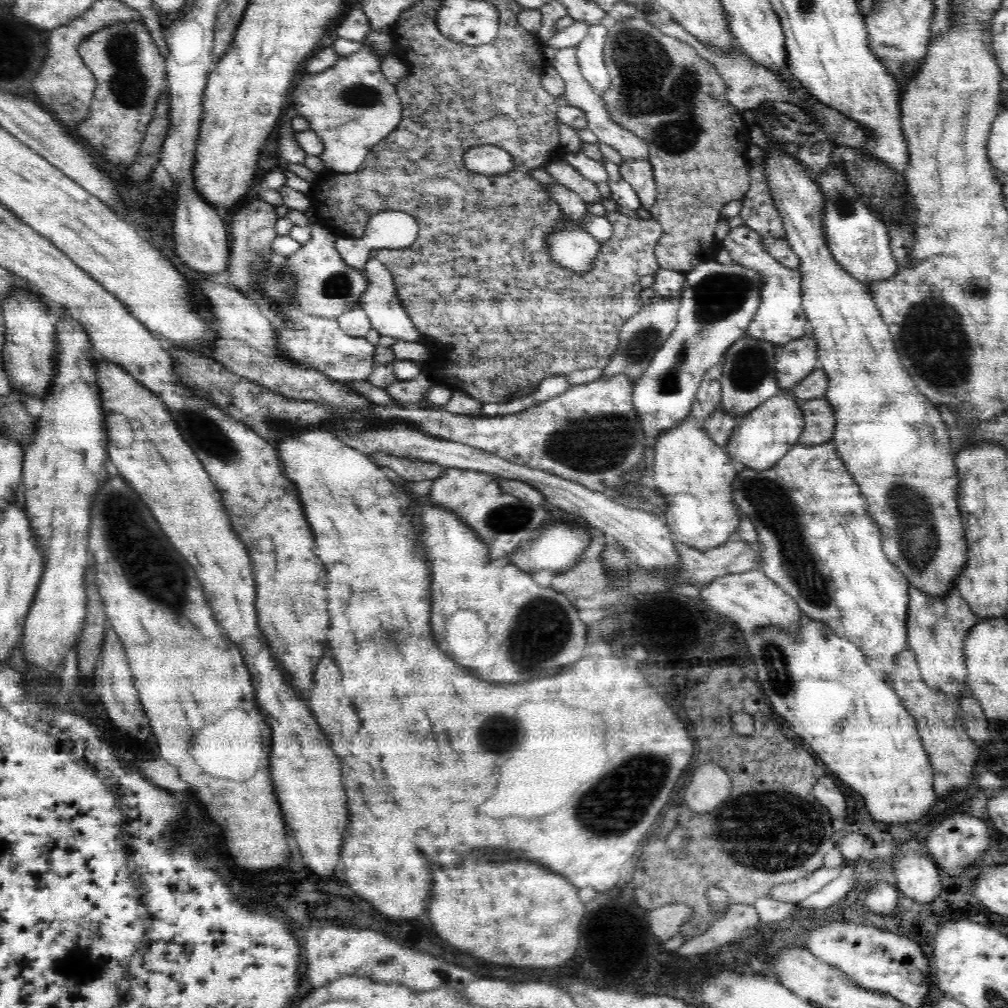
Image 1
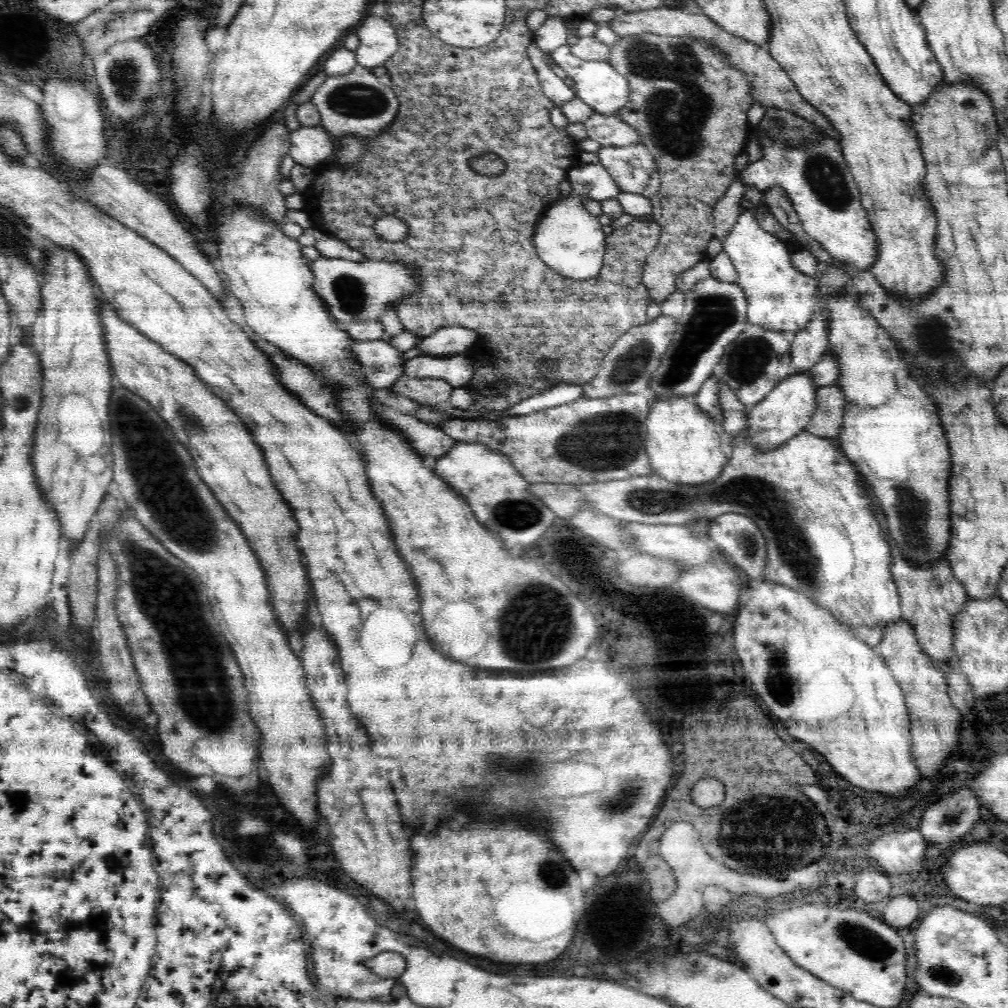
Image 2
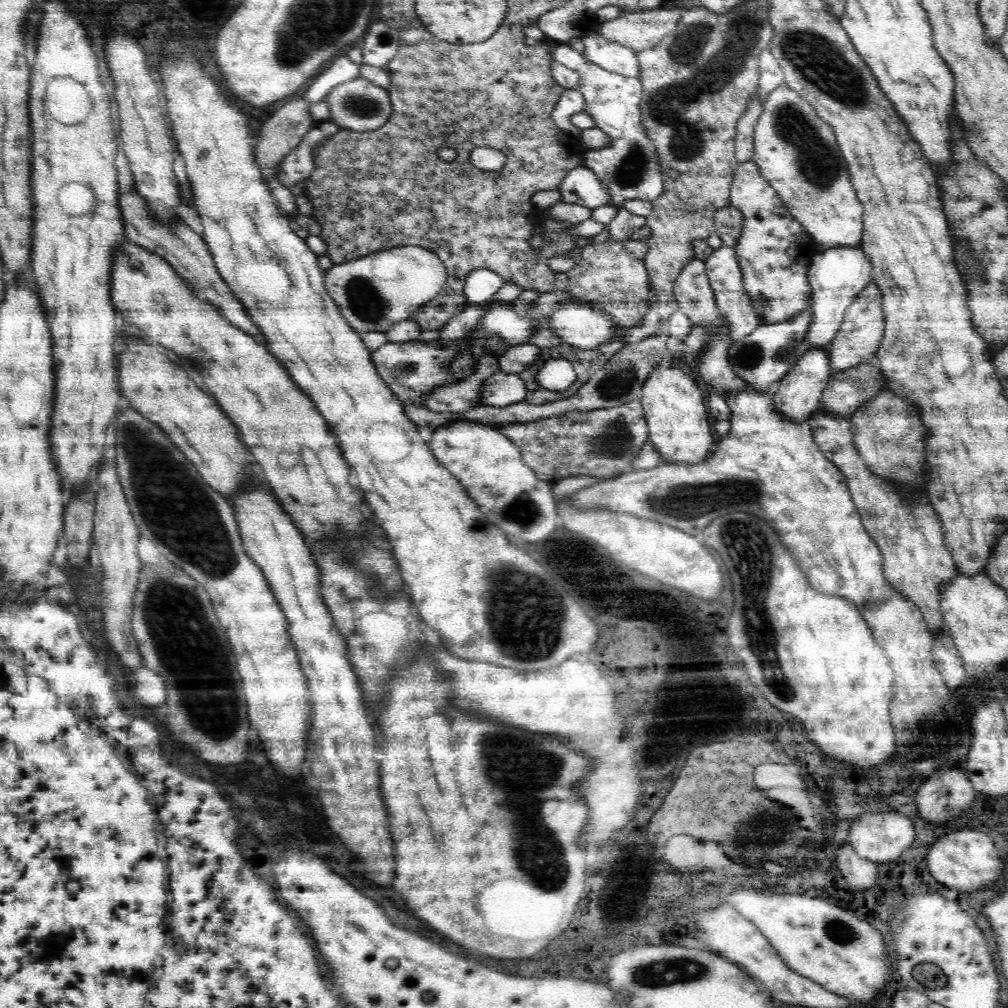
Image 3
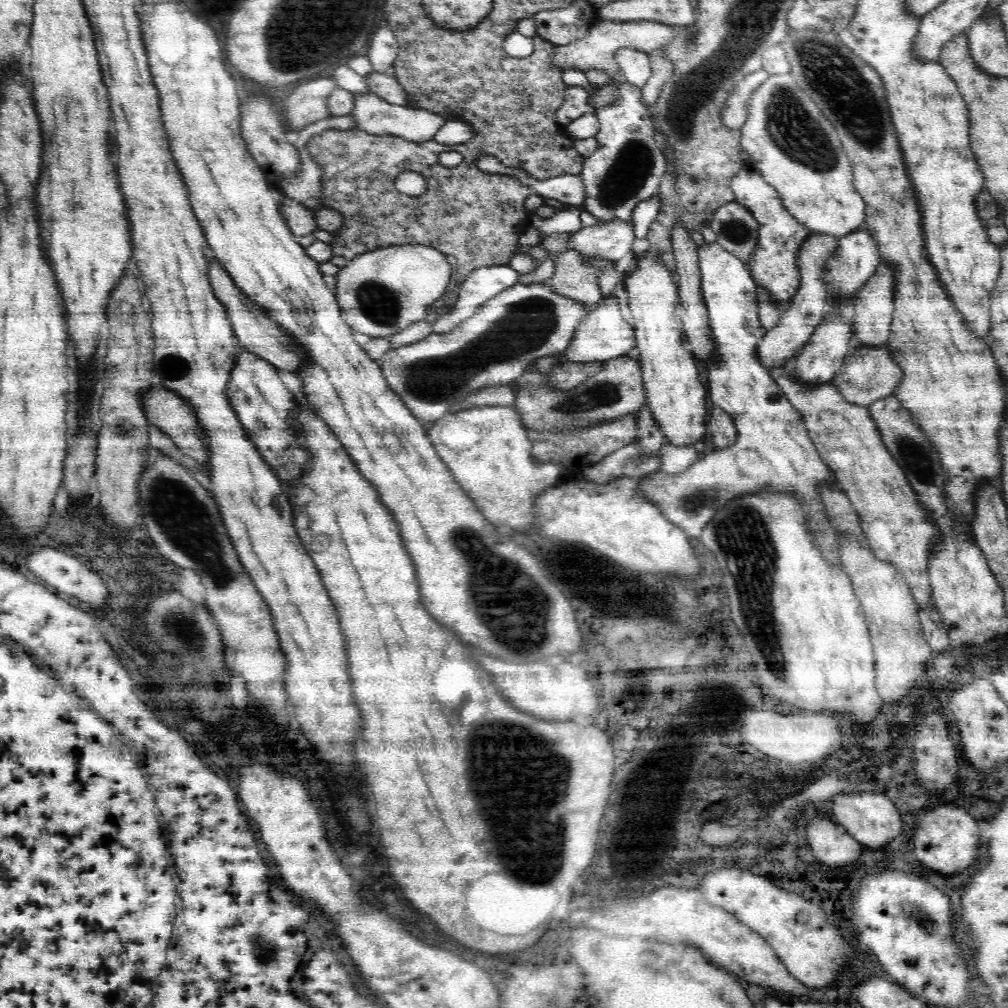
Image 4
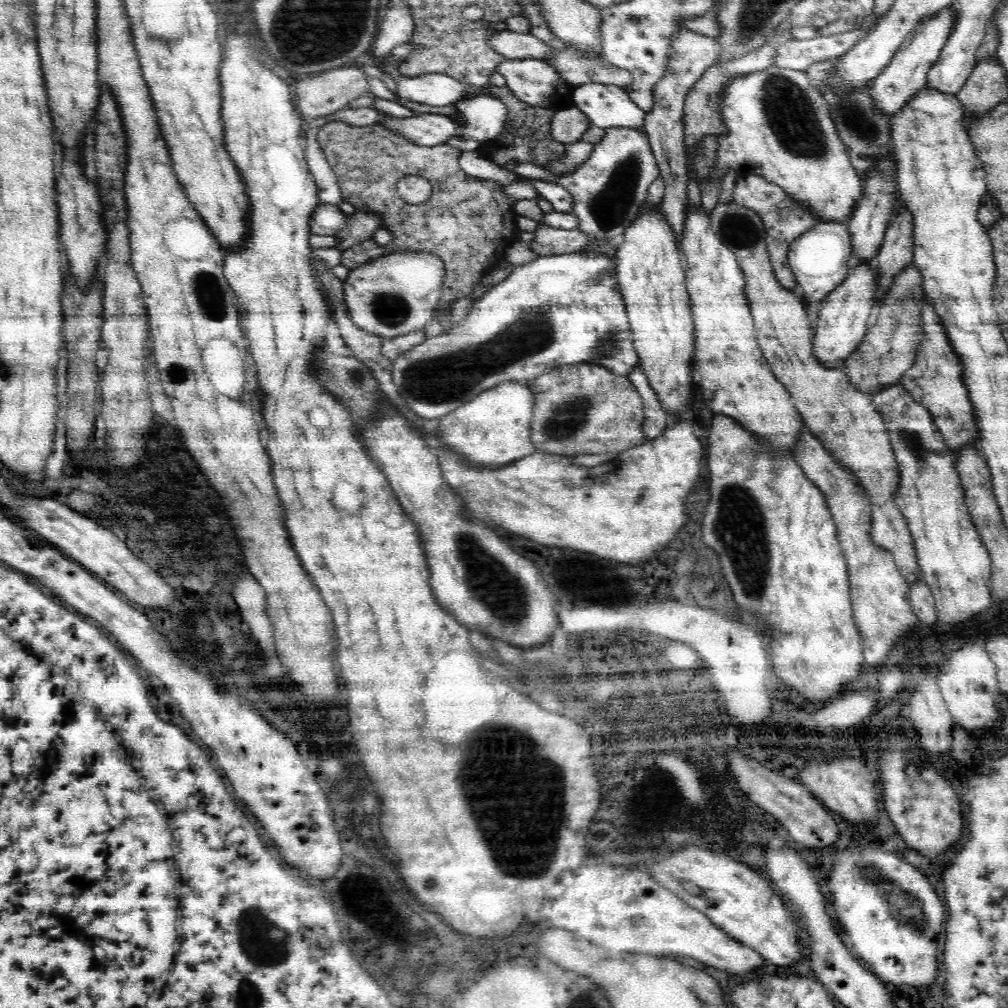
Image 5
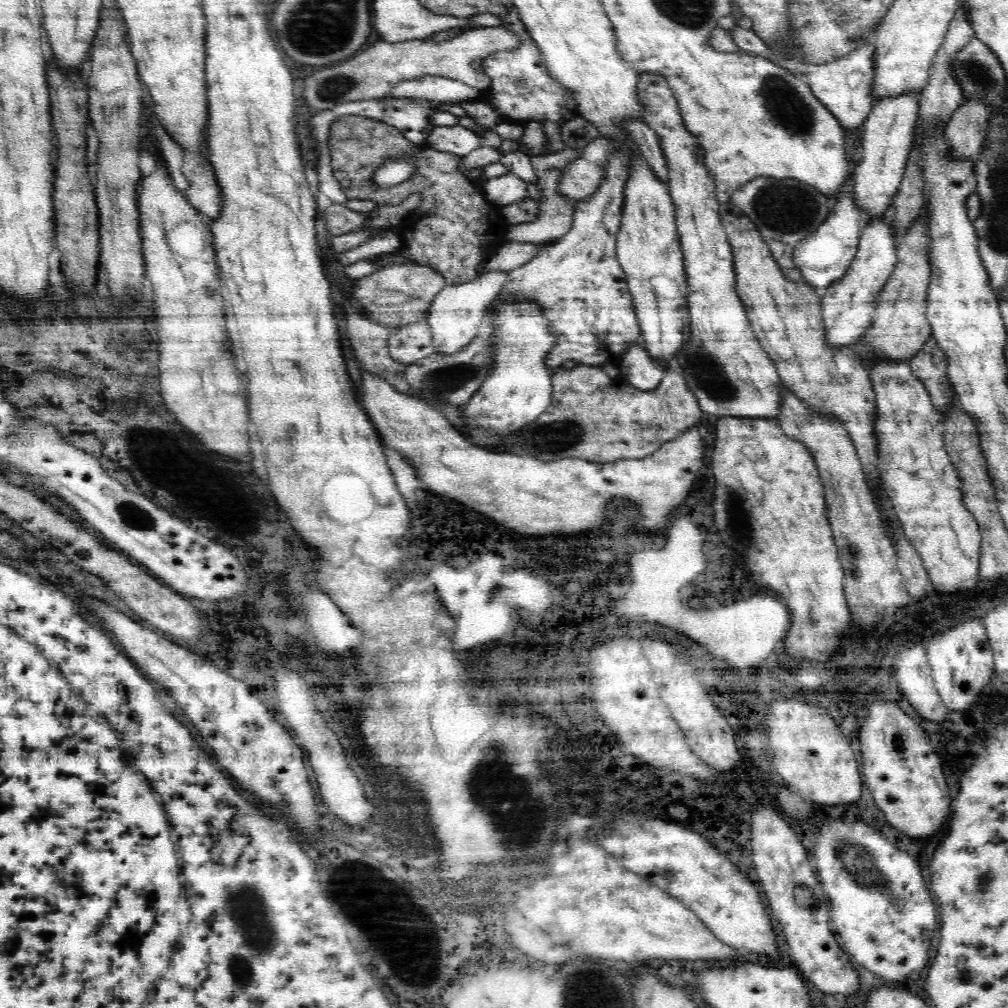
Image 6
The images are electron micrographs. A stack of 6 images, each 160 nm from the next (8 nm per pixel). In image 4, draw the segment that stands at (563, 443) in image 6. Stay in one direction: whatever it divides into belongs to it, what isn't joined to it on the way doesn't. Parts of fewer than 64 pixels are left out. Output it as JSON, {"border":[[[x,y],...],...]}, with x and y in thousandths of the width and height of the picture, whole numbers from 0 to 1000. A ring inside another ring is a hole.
{"border":[[[619,352],[599,359],[596,368],[563,388],[550,387],[542,370],[530,367],[521,369],[512,378],[510,406],[516,410],[524,427],[542,430],[569,430],[612,417],[613,413],[634,407],[641,394],[636,361]]]}

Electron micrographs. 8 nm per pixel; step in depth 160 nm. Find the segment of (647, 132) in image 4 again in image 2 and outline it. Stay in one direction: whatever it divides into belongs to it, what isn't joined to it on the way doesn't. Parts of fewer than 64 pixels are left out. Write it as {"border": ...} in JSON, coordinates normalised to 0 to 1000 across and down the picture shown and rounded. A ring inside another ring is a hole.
{"border":[[[558,44],[547,52],[549,62],[554,63],[562,71],[567,87],[579,103],[582,103],[588,111],[593,113],[611,113],[621,105],[623,97],[626,95],[626,86],[621,76],[617,76],[605,62],[598,60],[597,56],[591,59],[574,59],[570,57],[563,44]],[[638,142],[593,149],[593,163],[601,166],[616,189],[645,196],[654,190],[655,174],[649,156]]]}

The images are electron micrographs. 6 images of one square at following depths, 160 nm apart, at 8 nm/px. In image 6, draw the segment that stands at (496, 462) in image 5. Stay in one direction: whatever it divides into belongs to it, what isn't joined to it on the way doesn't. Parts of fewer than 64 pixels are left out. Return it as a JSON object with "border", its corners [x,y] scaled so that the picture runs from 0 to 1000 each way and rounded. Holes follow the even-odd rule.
{"border":[[[491,298],[488,306],[490,311],[490,327],[487,333],[489,366],[477,381],[474,389],[471,389],[466,397],[457,403],[458,414],[461,417],[462,432],[470,438],[471,442],[476,442],[482,446],[488,446],[490,442],[500,442],[498,437],[508,435],[510,429],[516,429],[516,425],[522,425],[524,421],[532,417],[548,399],[549,371],[544,368],[542,362],[545,350],[551,345],[552,332],[548,328],[545,320],[539,313],[537,304],[525,298],[510,298],[510,300],[501,300],[501,298]]]}

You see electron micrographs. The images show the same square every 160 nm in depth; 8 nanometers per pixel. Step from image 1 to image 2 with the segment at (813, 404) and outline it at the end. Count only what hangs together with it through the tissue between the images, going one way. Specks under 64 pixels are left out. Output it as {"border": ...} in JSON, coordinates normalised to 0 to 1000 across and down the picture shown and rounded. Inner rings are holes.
{"border":[[[831,381],[812,385],[810,401],[810,409],[799,428],[818,436],[831,433],[836,425],[836,405],[839,403],[835,386]]]}

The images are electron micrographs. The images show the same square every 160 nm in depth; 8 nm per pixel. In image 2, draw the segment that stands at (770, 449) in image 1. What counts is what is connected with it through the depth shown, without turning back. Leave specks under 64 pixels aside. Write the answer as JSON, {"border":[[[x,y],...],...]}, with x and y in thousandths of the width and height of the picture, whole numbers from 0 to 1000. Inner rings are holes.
{"border":[[[802,369],[788,370],[776,376],[761,393],[742,406],[742,422],[740,432],[744,438],[756,445],[769,445],[786,436],[792,430],[799,428],[808,409],[810,409],[810,382]]]}

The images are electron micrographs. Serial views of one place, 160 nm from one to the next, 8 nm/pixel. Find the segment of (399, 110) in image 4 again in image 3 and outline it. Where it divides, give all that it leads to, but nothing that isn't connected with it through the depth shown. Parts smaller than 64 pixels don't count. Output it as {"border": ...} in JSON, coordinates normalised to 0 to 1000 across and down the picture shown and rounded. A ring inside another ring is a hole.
{"border":[[[358,75],[329,87],[329,91],[321,99],[327,102],[327,116],[324,119],[333,122],[339,128],[355,131],[379,127],[387,119],[390,111],[386,91]]]}

